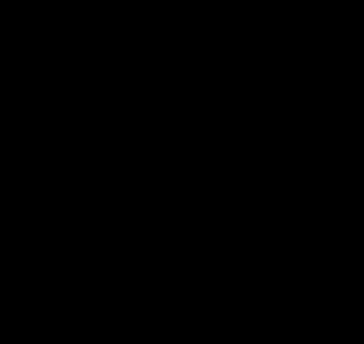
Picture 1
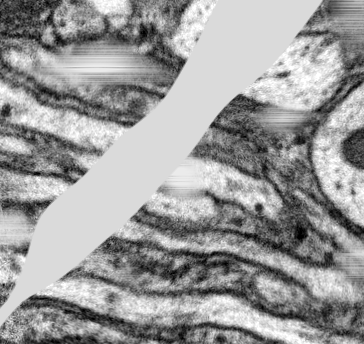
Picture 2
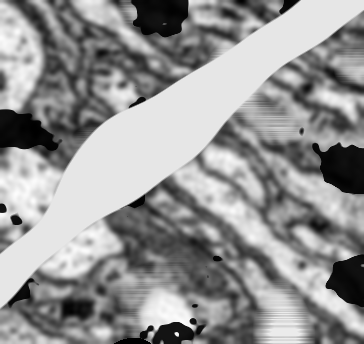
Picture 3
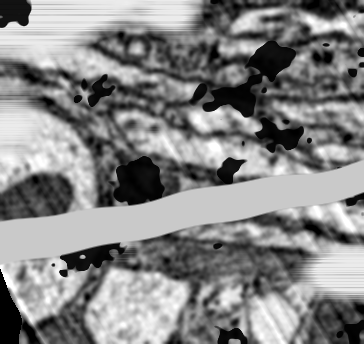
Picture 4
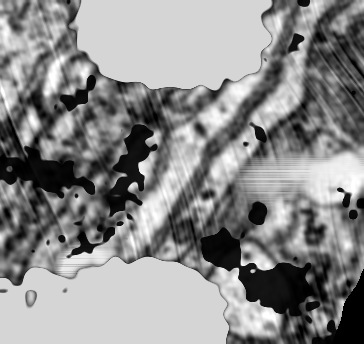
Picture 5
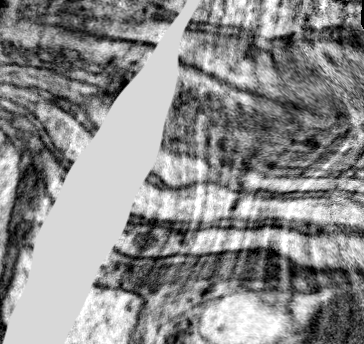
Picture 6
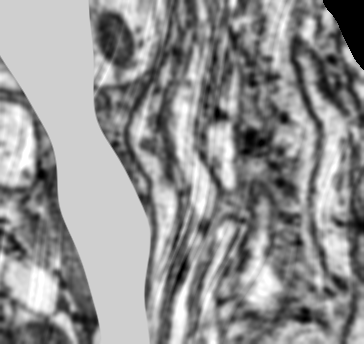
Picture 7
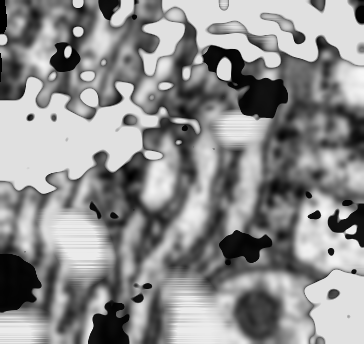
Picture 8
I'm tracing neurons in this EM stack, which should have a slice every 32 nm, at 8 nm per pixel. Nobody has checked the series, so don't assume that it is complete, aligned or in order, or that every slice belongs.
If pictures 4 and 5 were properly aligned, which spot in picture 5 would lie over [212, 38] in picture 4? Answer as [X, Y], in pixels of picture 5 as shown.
[50, 141]

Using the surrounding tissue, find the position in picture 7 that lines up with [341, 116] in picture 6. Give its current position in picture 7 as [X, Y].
[338, 283]

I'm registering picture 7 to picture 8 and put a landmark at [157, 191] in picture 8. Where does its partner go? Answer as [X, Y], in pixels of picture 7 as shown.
[219, 131]

